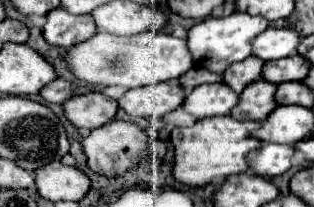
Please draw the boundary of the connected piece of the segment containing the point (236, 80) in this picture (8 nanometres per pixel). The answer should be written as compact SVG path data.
M254 55L248 57L248 59L244 59L244 61L240 61L240 63L236 63L236 65L230 65L230 67L222 73L224 83L226 83L228 87L232 87L232 91L242 93L242 89L244 89L248 83L260 79L262 65L264 65L264 61L260 61L260 59L254 57Z

